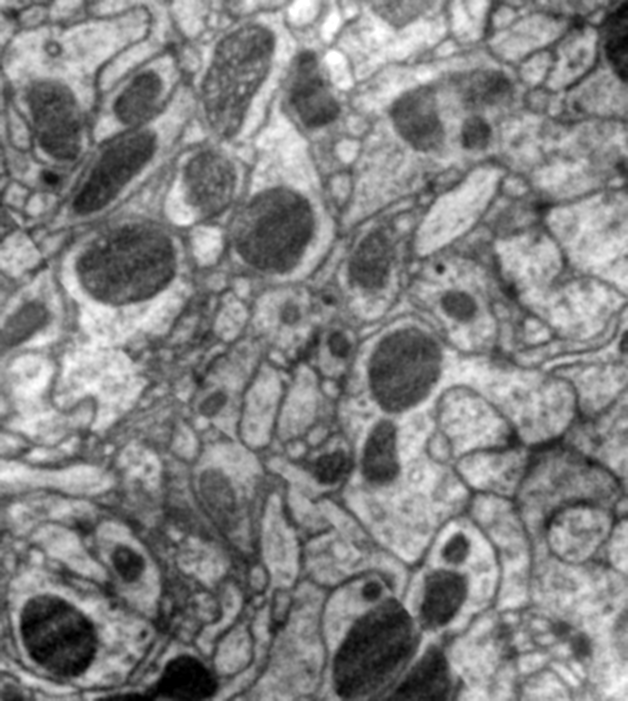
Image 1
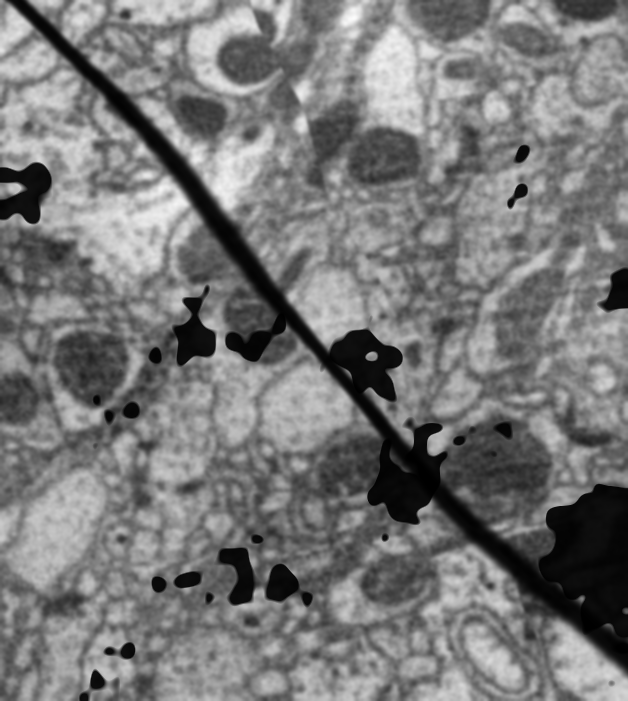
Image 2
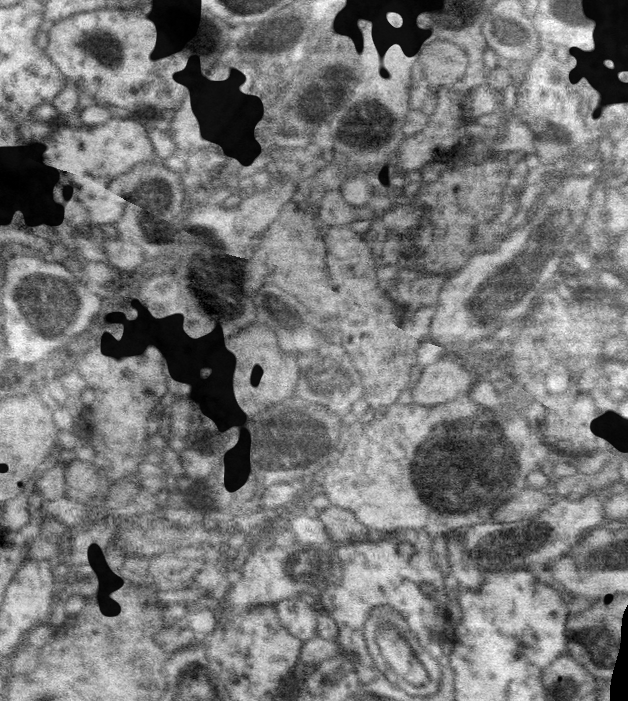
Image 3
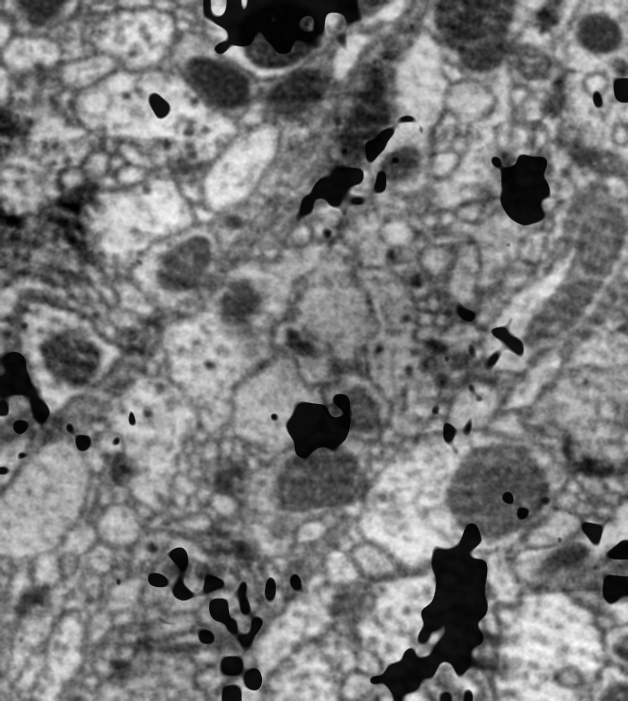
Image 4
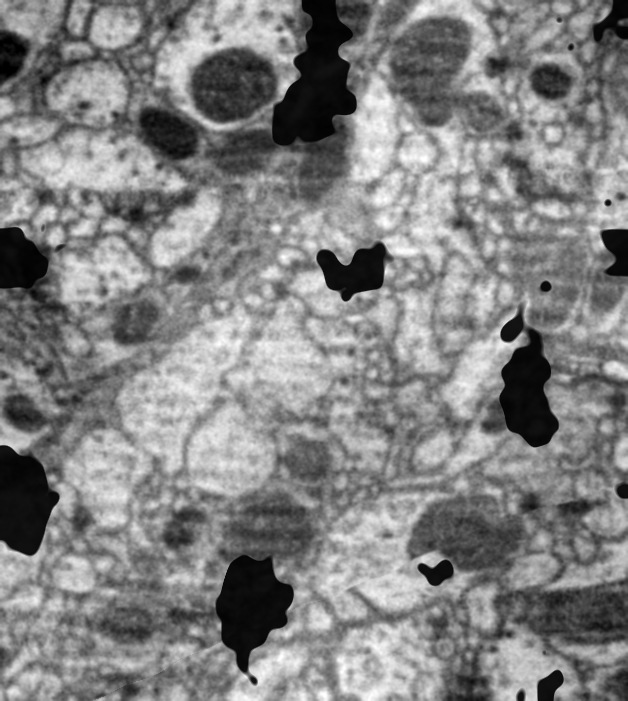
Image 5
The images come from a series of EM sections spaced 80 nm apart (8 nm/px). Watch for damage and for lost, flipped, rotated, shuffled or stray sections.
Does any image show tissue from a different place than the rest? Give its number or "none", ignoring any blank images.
1

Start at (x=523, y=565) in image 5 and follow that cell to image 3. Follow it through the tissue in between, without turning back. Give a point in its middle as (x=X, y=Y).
(x=529, y=502)

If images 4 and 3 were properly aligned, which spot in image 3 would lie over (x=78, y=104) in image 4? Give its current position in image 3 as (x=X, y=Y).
(x=45, y=43)

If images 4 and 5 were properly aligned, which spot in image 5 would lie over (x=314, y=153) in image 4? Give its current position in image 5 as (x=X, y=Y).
(x=269, y=203)

